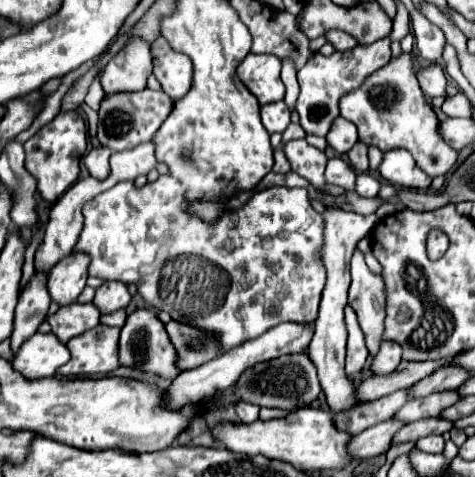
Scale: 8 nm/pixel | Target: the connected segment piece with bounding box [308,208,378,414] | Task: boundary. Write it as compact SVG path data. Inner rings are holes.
M326 210L324 214L326 228L324 228L324 248L322 248L322 262L328 272L328 280L322 292L322 302L320 302L320 312L316 318L316 332L314 338L308 346L308 356L314 360L318 368L318 378L328 402L328 408L338 414L346 412L358 404L362 404L356 396L356 384L346 376L344 370L344 356L346 356L346 326L344 326L344 306L346 306L346 292L350 286L350 256L354 254L356 244L366 238L372 230L374 224L378 224L378 216L362 216L354 212L344 212L344 210Z

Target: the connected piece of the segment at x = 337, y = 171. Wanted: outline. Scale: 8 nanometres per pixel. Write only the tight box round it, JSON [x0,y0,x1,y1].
[326,158,356,190]

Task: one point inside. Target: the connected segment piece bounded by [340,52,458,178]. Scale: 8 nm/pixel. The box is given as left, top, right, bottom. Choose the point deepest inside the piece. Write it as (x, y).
(389, 110)

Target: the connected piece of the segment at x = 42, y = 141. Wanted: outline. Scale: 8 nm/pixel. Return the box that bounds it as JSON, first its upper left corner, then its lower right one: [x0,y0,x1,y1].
[26,112,86,202]

